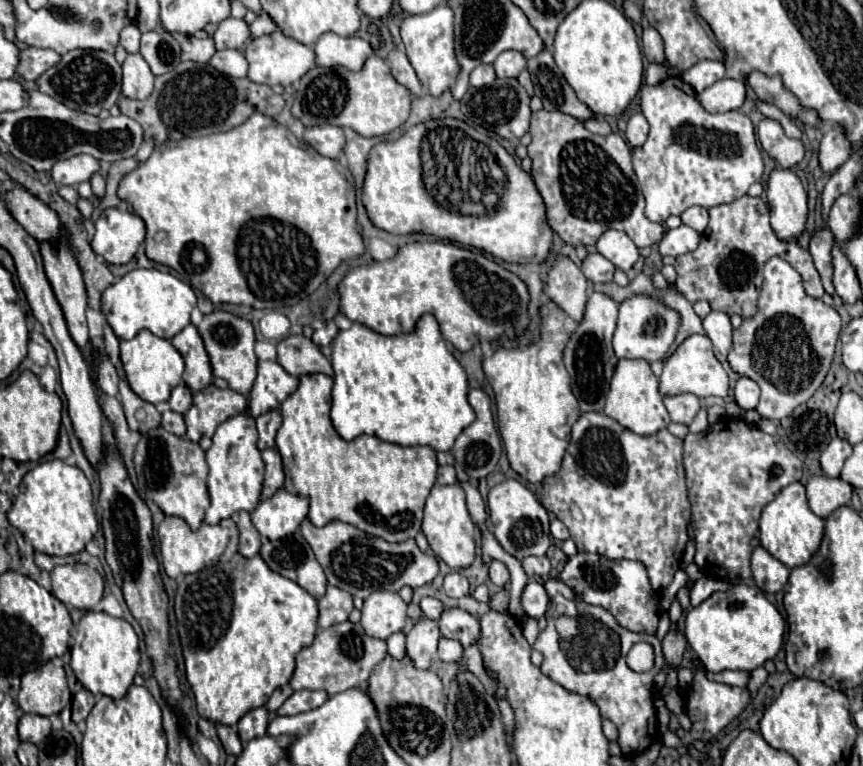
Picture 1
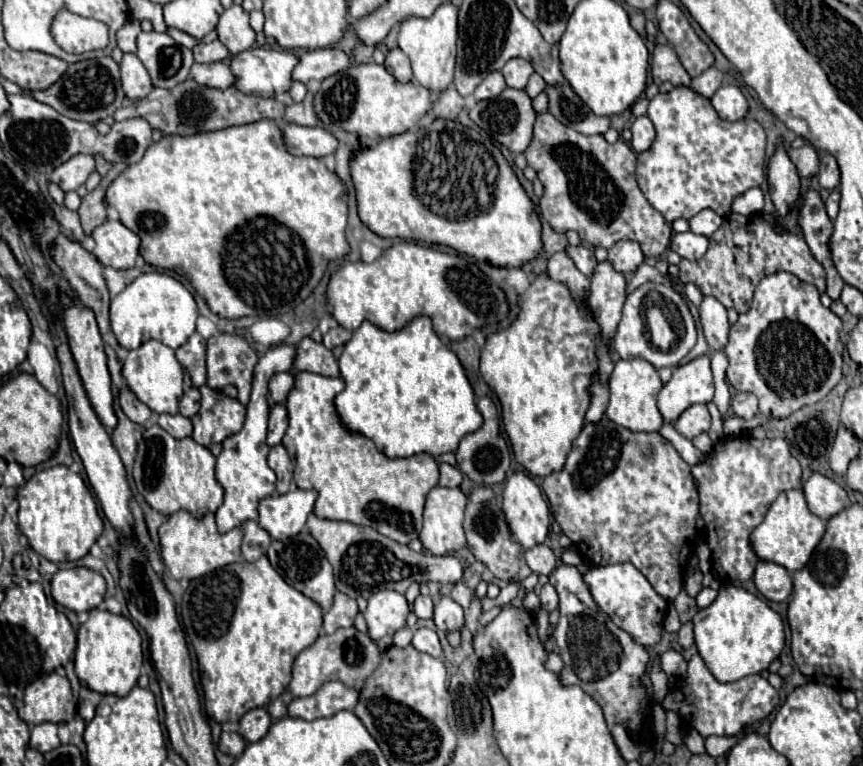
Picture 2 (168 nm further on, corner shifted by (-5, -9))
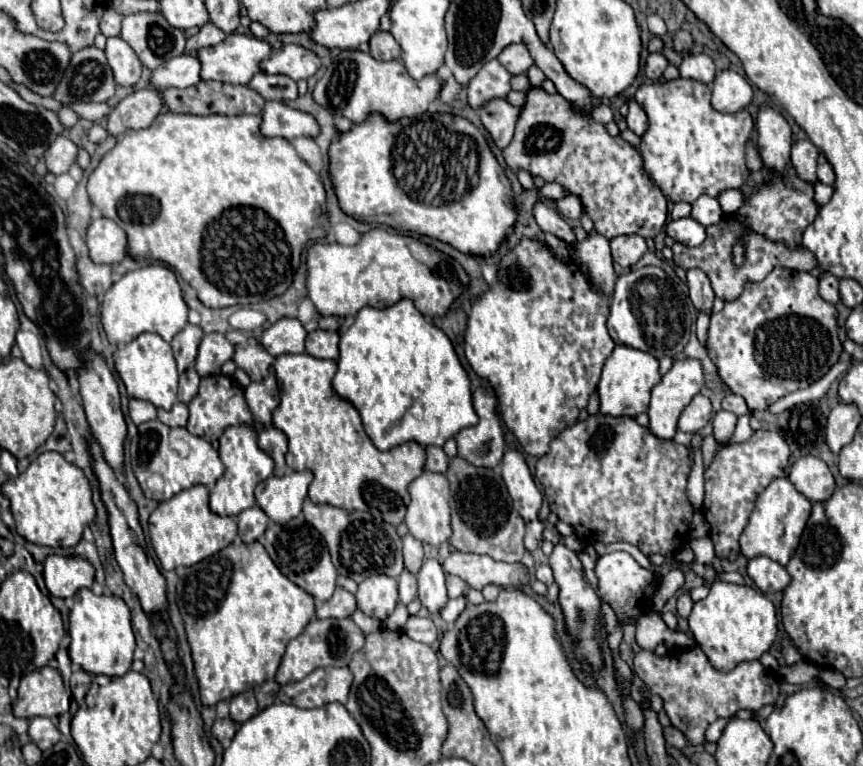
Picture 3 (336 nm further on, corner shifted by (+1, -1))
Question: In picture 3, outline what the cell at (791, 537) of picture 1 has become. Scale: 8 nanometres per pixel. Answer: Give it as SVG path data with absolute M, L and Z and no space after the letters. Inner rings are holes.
M787 477L773 479L769 487L755 499L755 509L749 515L749 521L739 537L739 549L747 559L753 557L769 557L781 565L787 565L787 561L793 557L799 537L805 529L805 523L811 513L811 501L801 495L793 483L789 483Z

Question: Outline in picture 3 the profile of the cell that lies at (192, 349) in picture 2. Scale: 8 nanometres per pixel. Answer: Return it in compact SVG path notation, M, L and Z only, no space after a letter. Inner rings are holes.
M185 325L173 337L171 347L173 347L173 355L177 359L179 373L183 373L189 365L195 363L195 357L197 357L197 349L199 349L201 339L203 339L203 331L197 325Z

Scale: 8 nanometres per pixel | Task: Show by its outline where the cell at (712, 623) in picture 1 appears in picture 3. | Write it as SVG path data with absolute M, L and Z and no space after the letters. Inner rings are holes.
M715 581L709 587L709 595L695 603L689 615L689 629L709 661L717 669L731 671L737 663L759 659L769 651L777 635L777 617L773 603L762 592L745 585Z

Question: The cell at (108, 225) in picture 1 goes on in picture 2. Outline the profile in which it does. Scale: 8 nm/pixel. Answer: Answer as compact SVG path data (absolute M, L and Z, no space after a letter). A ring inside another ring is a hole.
M105 221L91 237L95 239L95 257L115 269L131 269L139 257L141 239L121 221Z

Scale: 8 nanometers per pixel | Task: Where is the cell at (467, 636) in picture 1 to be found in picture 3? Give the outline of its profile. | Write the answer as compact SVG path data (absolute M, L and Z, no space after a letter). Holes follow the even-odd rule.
M425 559L419 573L419 599L431 611L437 613L447 603L447 589L445 589L445 571L437 559Z

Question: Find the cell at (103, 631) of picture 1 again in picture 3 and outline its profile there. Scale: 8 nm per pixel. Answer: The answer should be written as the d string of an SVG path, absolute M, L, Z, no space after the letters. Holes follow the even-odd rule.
M91 589L77 591L75 605L69 613L69 637L69 657L73 655L73 663L85 669L87 673L121 677L131 669L135 635L131 627L129 607L121 597L95 595Z

